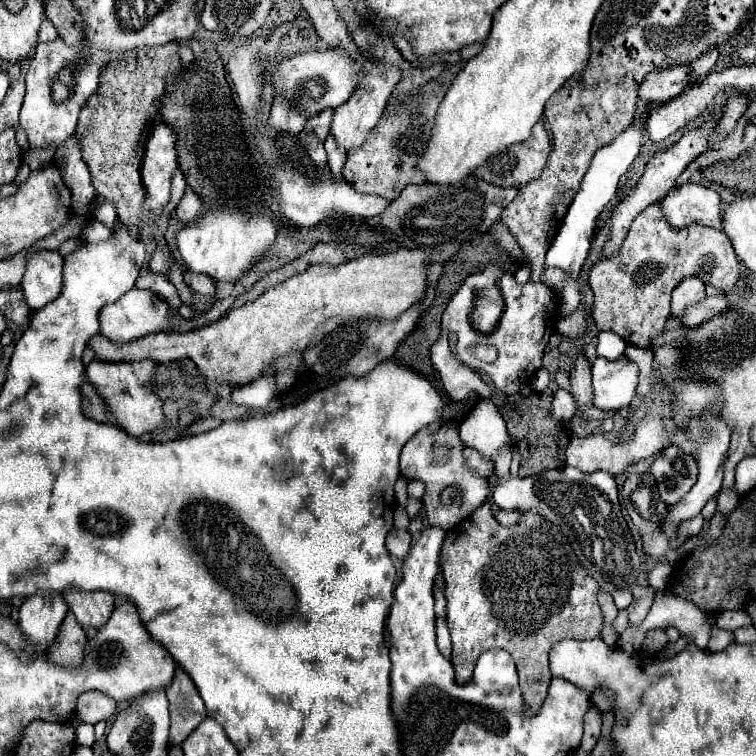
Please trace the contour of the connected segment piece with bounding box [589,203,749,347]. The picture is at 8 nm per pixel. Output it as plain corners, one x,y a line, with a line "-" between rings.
659,203
649,205
641,215
637,215
631,223
631,229
617,251
615,257
611,259
601,259
589,273
589,283
595,293
595,305
591,311
591,317
597,325
599,331
613,331
621,339
625,339
631,345
637,347
649,347
655,337
663,333
663,327
671,315
669,301
671,301
671,291
685,279
685,277
699,277
707,285
707,295
727,295
733,303
747,291
747,275
743,275
743,265
733,259
733,247
727,239
727,235
719,229
711,227
701,227
701,225
689,225
675,229
665,221
665,215
661,211

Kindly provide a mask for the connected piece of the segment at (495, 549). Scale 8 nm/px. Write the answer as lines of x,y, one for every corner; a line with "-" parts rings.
485,501
457,527
449,529
443,541
441,559
445,559
445,599
447,599
447,627
453,639
453,667
457,683
463,685
471,679
477,657
489,649
505,649
511,653
523,691
525,707
529,713
537,713
547,697
551,681
549,651
561,639
593,639
599,637
603,615
597,603
599,585
589,577
587,569
579,565
571,551
571,545
561,529
545,521
535,511
521,513
519,523
513,527
501,527
493,513
491,503

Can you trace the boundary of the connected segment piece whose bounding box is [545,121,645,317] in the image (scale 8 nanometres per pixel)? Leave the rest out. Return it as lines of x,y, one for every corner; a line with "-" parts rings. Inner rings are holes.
635,121
631,123
625,131
621,131
609,145
601,147
593,159
591,159
591,165
589,165
589,171
585,173
585,177
581,179
581,185
579,185
579,191
577,195
573,197
565,217
563,217
563,225
559,229
559,233
555,235
547,255
545,255
545,265
547,267
559,267
559,269
565,269
571,277
567,279
567,285
561,293
561,299
563,299
563,307
561,307
561,313
563,317
565,315
571,315
573,311
579,309
581,305
581,291
579,291
579,283
577,283
577,277
579,277
579,271
581,271
581,265
591,249
591,243
593,243
593,235
595,235
595,223
597,223
597,217
599,213
605,209
605,205
615,197
617,193
617,185
619,185
619,179
627,173
629,165
633,163
633,159
637,157
637,153
641,151
641,139
643,139
643,123
641,121

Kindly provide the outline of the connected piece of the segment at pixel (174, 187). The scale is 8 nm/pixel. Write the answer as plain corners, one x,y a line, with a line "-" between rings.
175,171
175,175
173,175
173,183
171,183
171,199
169,199
169,203
163,207
163,211
165,211
167,215
177,207
177,203
181,201
185,189
187,189
187,181
185,181
183,173
181,173
181,171

